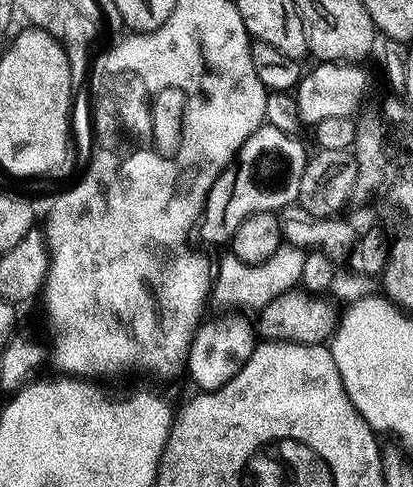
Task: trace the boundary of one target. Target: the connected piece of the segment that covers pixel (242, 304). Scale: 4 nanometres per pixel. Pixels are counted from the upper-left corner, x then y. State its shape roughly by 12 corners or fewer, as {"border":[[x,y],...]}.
{"border":[[280,245],[269,261],[227,253],[213,299],[258,313],[296,290],[304,252]]}

